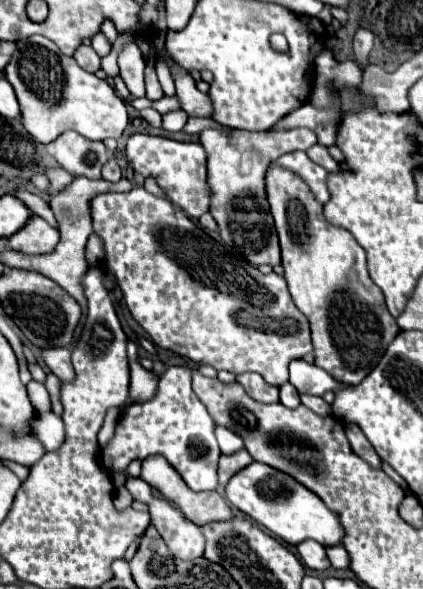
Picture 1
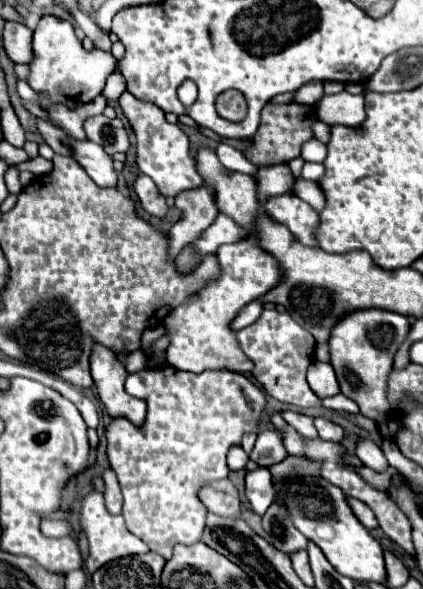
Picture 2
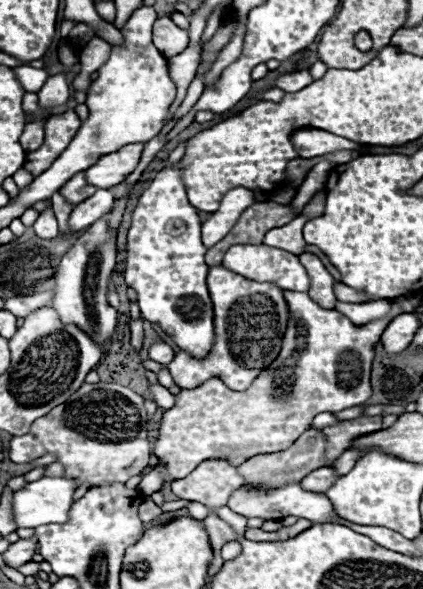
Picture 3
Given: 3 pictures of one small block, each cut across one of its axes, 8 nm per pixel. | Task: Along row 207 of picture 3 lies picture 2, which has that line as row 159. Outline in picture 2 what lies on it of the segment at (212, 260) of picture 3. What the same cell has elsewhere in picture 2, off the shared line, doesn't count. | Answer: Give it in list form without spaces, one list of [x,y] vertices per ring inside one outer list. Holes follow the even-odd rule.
[[[268,102],[262,112],[260,112],[260,128],[252,140],[252,146],[244,150],[244,154],[256,164],[256,166],[266,166],[266,164],[280,164],[280,162],[290,162],[292,158],[300,156],[302,144],[314,138],[312,126],[318,122],[316,106],[306,106],[306,104],[272,104]]]

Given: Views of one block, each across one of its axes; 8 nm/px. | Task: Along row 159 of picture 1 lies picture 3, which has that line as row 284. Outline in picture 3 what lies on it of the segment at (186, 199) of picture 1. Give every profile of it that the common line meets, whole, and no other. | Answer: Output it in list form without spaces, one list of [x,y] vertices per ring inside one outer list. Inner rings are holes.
[[[166,166],[156,174],[148,190],[142,192],[138,206],[132,214],[132,224],[128,228],[128,242],[126,242],[126,284],[136,290],[138,294],[138,306],[142,316],[152,322],[160,324],[160,328],[186,352],[190,352],[196,358],[202,358],[210,352],[210,346],[214,342],[214,326],[212,326],[212,300],[208,296],[206,288],[206,274],[208,266],[204,262],[206,248],[200,240],[200,218],[196,208],[186,198],[186,188],[182,184],[180,166]]]

